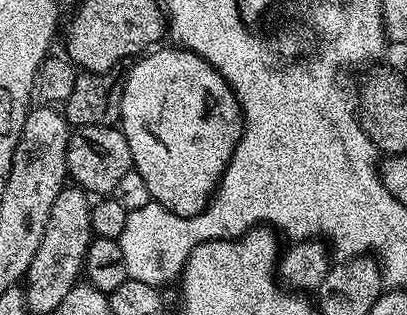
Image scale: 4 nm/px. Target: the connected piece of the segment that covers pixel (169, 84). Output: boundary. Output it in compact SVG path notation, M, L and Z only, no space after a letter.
M178 46L166 47L148 51L130 65L131 73L126 73L123 82L119 119L123 137L129 142L134 171L145 178L152 201L173 214L192 216L206 210L219 187L219 179L223 177L243 133L243 109L223 75L205 62L205 58Z

